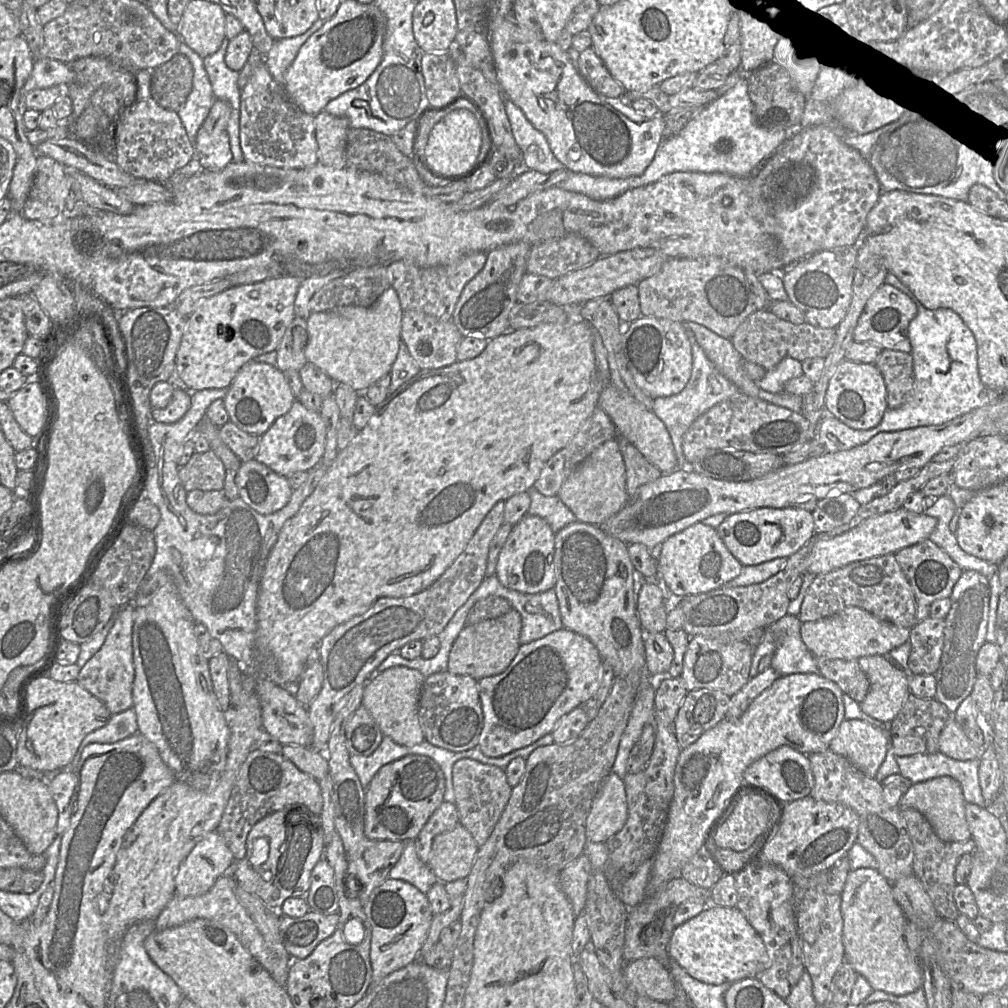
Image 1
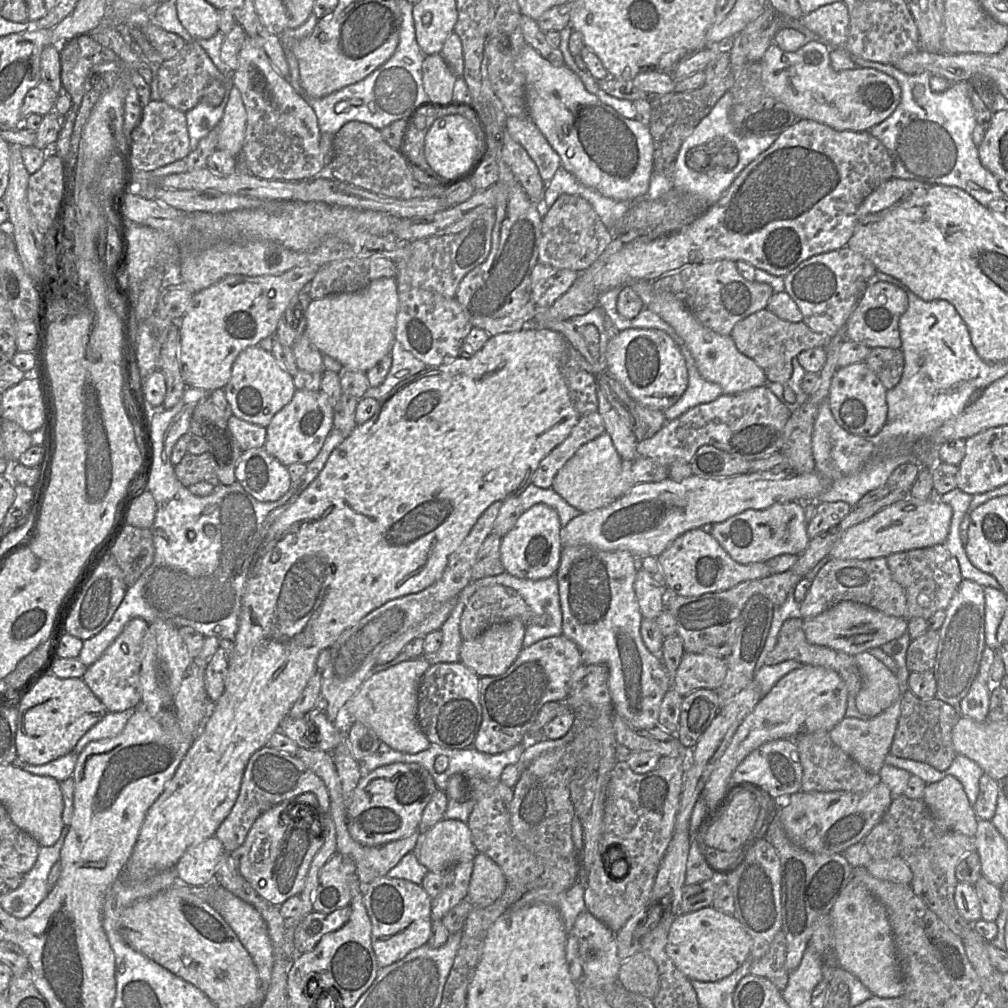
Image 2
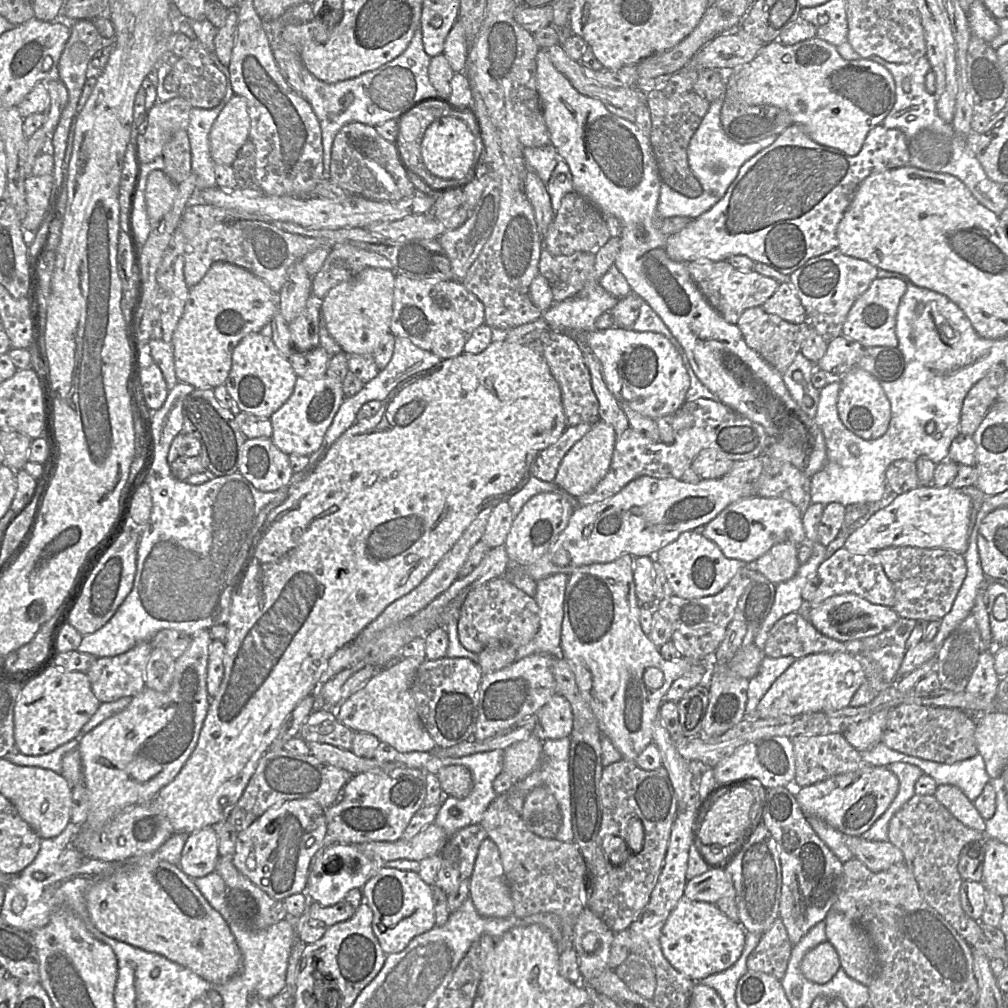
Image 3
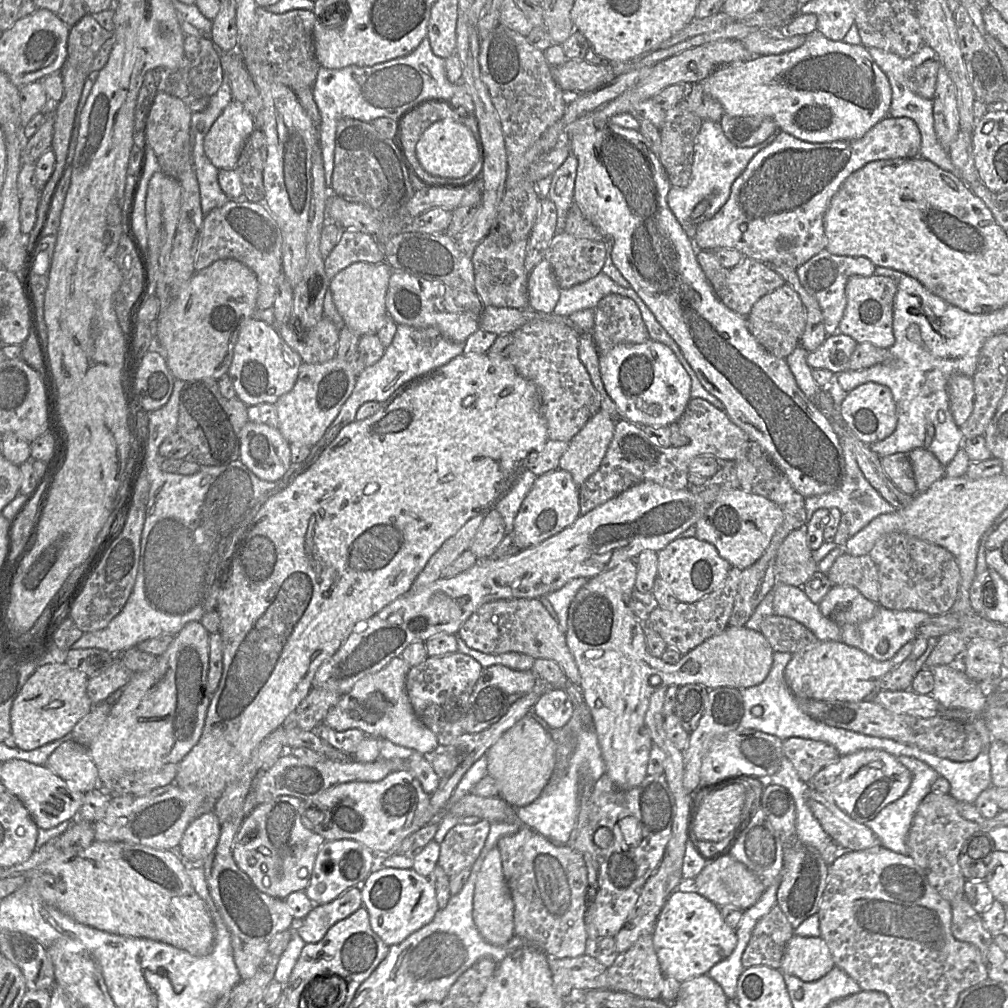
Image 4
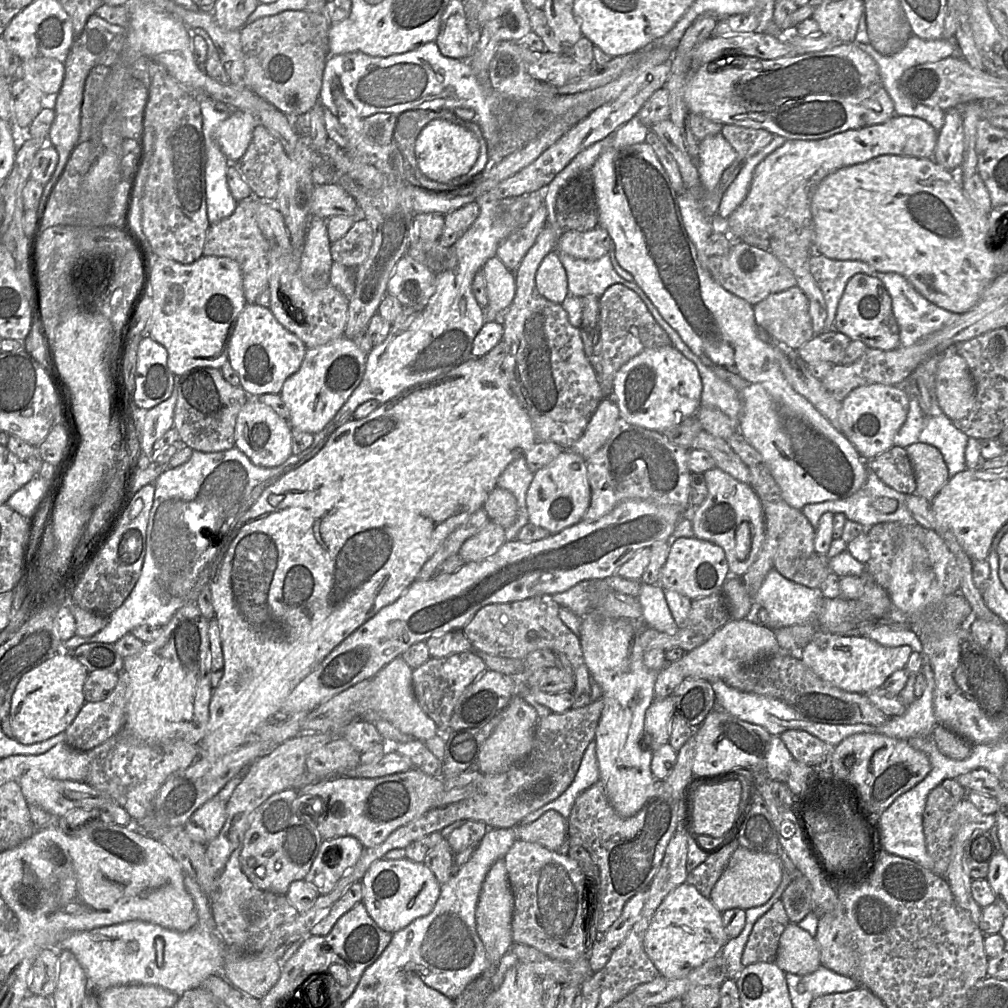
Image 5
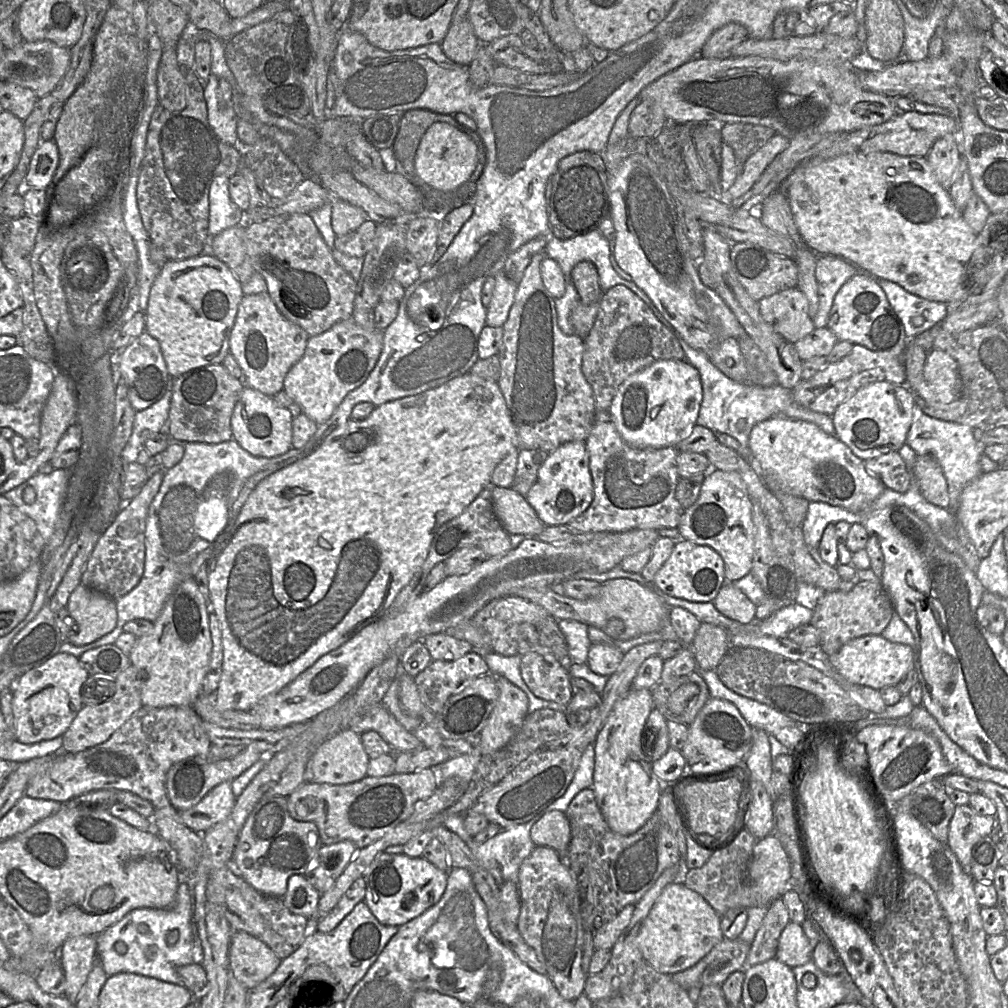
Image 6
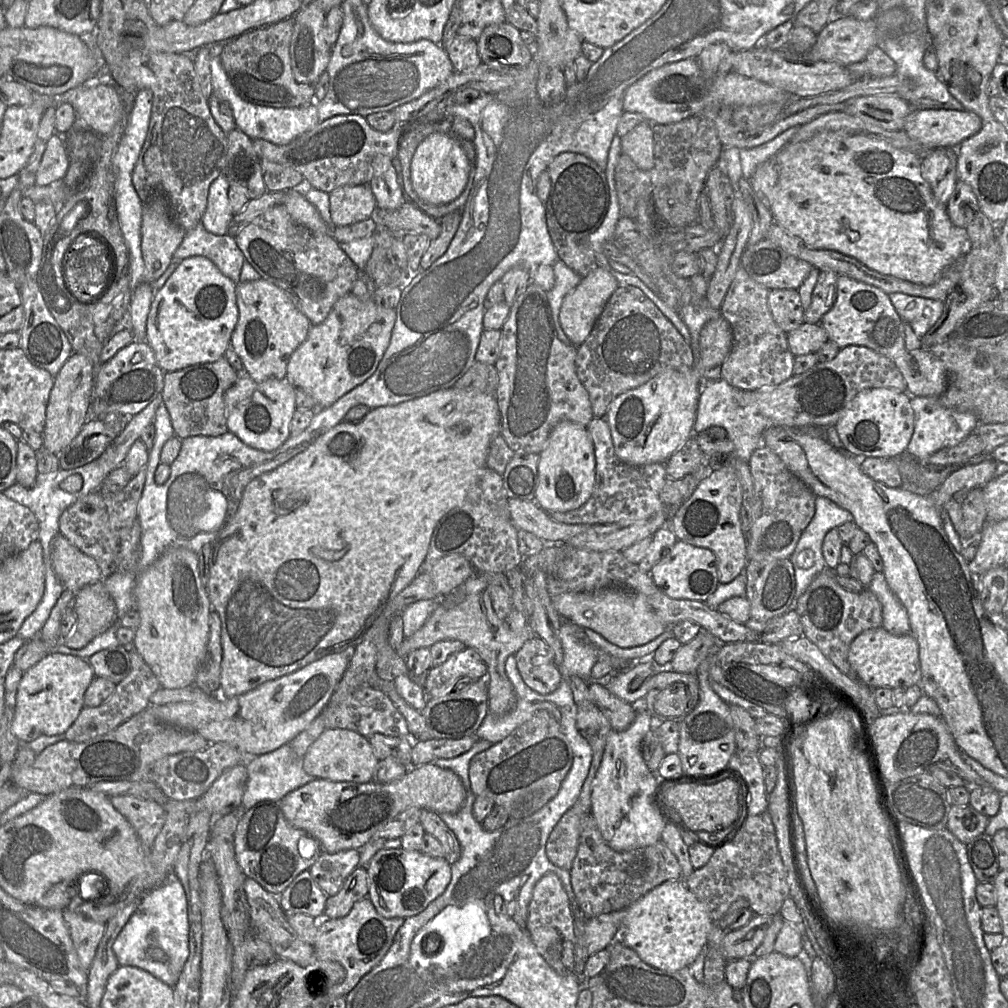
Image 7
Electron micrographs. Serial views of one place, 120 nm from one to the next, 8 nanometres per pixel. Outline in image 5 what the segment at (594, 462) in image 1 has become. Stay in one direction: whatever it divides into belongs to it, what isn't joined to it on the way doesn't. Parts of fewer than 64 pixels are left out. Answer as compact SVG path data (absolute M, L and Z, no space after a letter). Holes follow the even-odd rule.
M603 398L592 414L583 435L570 450L585 460L588 459L608 440L618 418L619 410L613 398Z

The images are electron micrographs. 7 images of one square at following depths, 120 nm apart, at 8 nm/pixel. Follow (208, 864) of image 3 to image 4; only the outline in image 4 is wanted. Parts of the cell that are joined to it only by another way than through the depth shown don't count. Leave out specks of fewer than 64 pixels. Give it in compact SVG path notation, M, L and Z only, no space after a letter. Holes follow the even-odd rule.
M213 812L194 818L177 848L179 856L190 865L199 865L216 848L220 837L220 823Z

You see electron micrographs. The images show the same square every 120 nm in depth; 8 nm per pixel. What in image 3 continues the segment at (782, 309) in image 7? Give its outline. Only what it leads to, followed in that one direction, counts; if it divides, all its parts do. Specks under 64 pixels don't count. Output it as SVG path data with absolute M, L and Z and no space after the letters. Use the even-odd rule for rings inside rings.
M782 283L774 294L761 306L765 312L775 314L790 323L806 321L806 311L794 288Z

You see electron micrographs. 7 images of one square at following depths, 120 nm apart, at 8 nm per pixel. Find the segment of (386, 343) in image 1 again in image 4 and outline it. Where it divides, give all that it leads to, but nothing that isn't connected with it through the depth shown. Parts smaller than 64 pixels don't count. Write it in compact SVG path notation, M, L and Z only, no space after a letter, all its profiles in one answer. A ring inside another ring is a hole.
M356 262L341 270L330 280L329 290L345 326L359 336L376 334L387 316L386 294L393 270L386 262Z

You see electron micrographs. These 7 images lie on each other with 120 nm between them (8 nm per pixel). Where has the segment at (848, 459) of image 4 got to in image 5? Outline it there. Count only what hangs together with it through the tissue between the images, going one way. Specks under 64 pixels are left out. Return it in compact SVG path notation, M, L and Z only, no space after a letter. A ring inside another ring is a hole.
M869 470L868 479L865 485L858 490L855 494L847 499L841 500L829 500L820 503L810 503L805 505L801 512L803 515L809 520L810 524L814 529L817 528L819 519L826 512L831 513L842 513L846 516L846 518L850 521L854 521L860 523L865 528L870 528L873 525L881 524L881 523L894 523L901 525L916 525L919 524L917 521L911 516L907 506L906 506L906 498L907 495L904 493L900 493L891 487L887 486L882 480L880 480L877 475ZM878 498L889 498L894 499L897 502L897 508L893 506L893 511L889 513L883 513L878 511L874 502Z

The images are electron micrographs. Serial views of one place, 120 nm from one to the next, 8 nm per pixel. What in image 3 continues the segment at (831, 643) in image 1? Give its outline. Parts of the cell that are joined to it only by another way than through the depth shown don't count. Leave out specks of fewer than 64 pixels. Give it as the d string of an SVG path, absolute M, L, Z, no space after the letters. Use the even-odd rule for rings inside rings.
M853 593L832 596L808 612L808 620L821 634L840 642L878 635L890 628L899 617L893 608L873 604Z

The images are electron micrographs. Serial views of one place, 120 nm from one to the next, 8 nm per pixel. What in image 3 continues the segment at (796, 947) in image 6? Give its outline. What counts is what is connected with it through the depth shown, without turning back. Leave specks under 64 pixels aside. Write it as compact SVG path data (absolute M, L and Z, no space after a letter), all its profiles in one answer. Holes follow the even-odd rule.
M828 940L810 950L800 964L803 976L817 984L829 982L840 967L838 953Z

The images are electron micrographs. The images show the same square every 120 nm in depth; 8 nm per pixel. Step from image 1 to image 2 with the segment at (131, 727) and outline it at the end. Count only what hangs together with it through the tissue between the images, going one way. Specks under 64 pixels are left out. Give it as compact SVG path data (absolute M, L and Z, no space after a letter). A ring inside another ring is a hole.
M129 708L122 712L107 712L104 718L91 727L78 741L73 752L79 756L90 742L116 737L123 731L135 711L136 708Z

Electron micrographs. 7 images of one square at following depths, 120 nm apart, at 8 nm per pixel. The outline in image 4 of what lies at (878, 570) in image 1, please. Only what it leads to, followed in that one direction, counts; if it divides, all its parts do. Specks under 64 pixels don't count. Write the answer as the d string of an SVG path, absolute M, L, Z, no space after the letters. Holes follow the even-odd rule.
M869 554L853 556L840 555L826 574L832 586L852 586L865 598L879 602L878 569Z

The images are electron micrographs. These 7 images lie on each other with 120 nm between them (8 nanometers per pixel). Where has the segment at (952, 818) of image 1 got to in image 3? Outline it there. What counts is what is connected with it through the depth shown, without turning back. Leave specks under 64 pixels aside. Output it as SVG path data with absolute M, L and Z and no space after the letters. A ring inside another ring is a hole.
M951 784L938 785L935 798L966 827L985 831L986 820L980 815L974 803L960 788Z

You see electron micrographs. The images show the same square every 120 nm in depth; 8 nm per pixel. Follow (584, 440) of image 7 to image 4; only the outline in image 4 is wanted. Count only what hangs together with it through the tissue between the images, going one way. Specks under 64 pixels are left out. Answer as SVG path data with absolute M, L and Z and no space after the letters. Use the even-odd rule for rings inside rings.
M557 468L537 476L520 506L513 532L519 536L520 542L526 549L559 533L574 523L580 515L579 486L569 472Z

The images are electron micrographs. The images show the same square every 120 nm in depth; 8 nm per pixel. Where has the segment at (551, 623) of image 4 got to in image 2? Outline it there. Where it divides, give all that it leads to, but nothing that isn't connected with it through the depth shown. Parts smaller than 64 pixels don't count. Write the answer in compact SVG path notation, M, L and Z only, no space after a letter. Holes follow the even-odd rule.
M491 585L477 590L468 600L461 619L463 640L474 639L489 626L520 618L524 624L531 621L531 610L513 588Z

